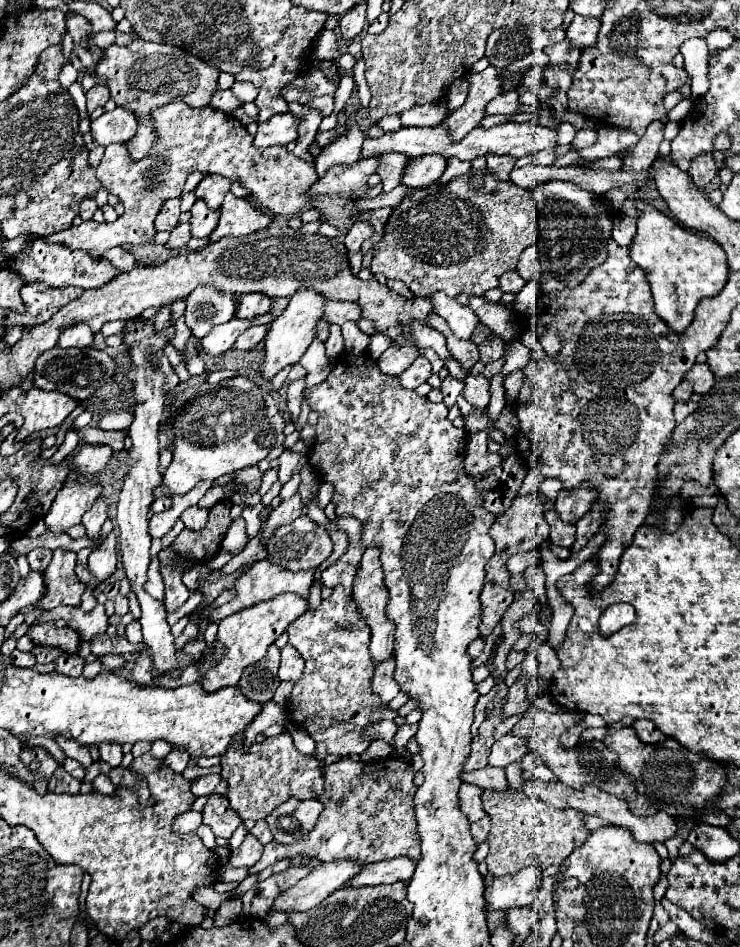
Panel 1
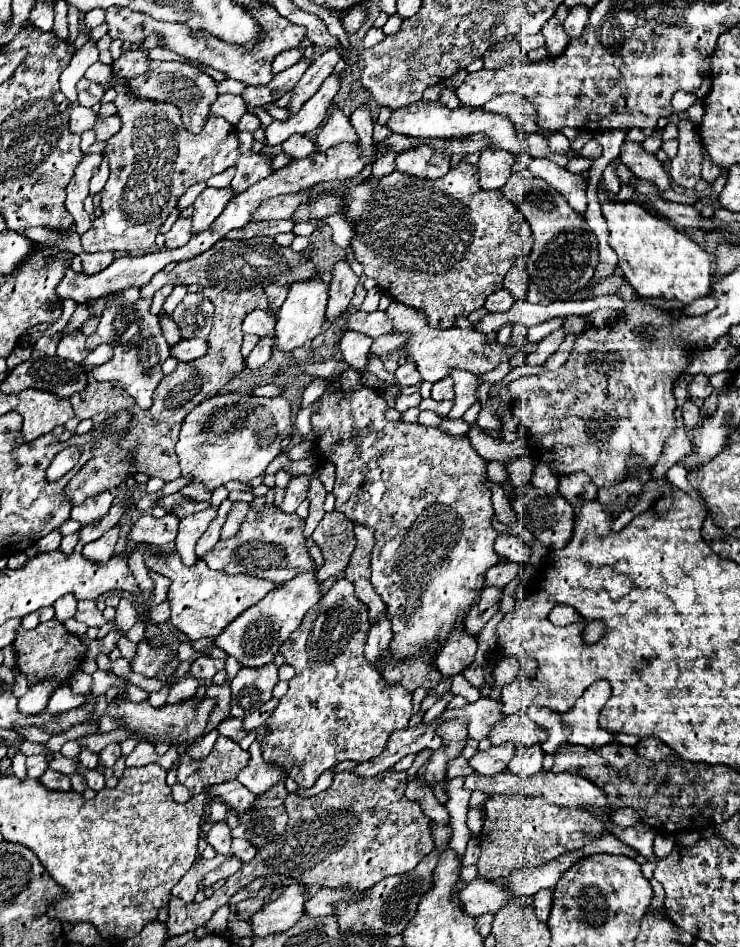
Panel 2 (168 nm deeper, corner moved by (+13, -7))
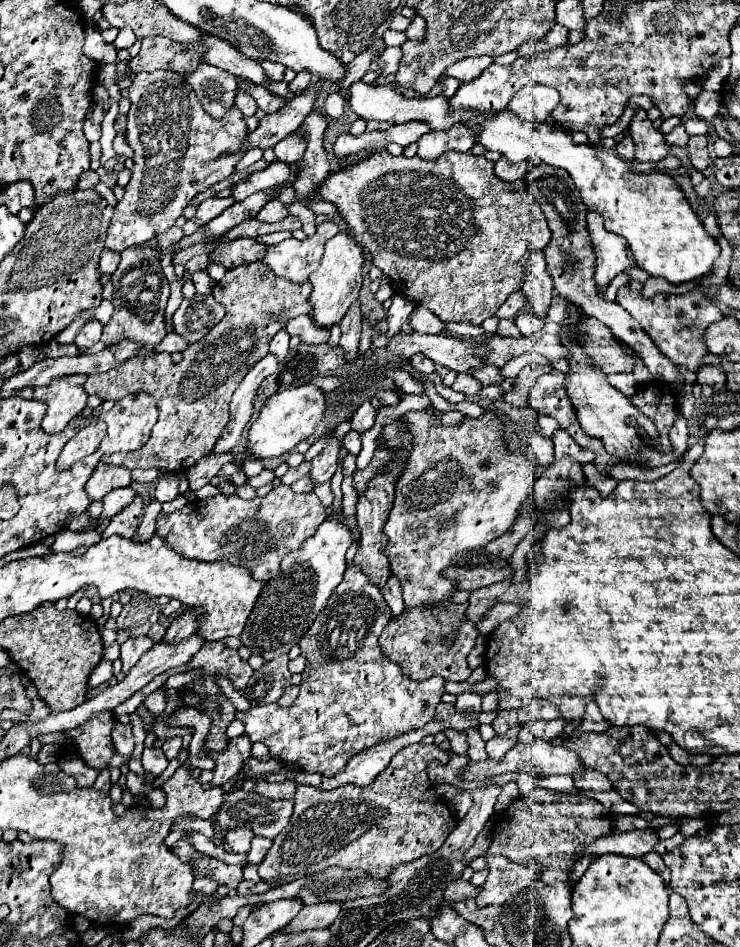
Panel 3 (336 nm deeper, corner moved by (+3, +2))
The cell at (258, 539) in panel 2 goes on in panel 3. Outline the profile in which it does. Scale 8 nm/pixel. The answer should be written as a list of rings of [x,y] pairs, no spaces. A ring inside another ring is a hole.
[[[289,485],[273,487],[267,497],[245,501],[237,495],[215,495],[207,501],[187,503],[181,511],[161,513],[157,517],[157,535],[187,559],[225,561],[241,565],[259,581],[269,581],[279,575],[281,559],[299,549],[327,517],[315,493],[293,493]]]

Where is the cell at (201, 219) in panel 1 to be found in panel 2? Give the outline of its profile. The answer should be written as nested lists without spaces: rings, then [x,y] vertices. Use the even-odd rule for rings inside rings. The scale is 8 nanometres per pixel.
[[[205,188],[193,202],[193,234],[199,234],[211,226],[211,222],[223,212],[223,208],[233,198],[229,188],[217,190],[217,188]]]

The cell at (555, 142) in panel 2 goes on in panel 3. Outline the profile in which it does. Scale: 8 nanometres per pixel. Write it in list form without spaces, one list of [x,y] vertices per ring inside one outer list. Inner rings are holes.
[[[527,85],[515,93],[515,97],[509,103],[509,109],[525,121],[551,123],[549,115],[557,103],[559,103],[557,89],[545,85]]]

